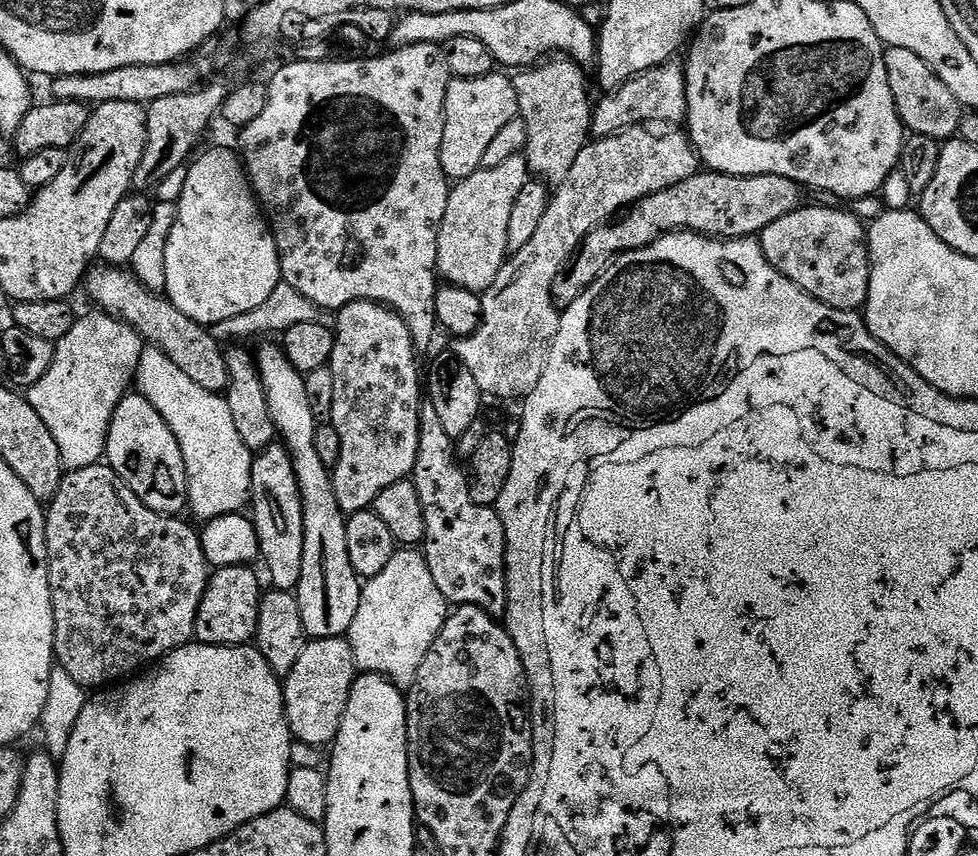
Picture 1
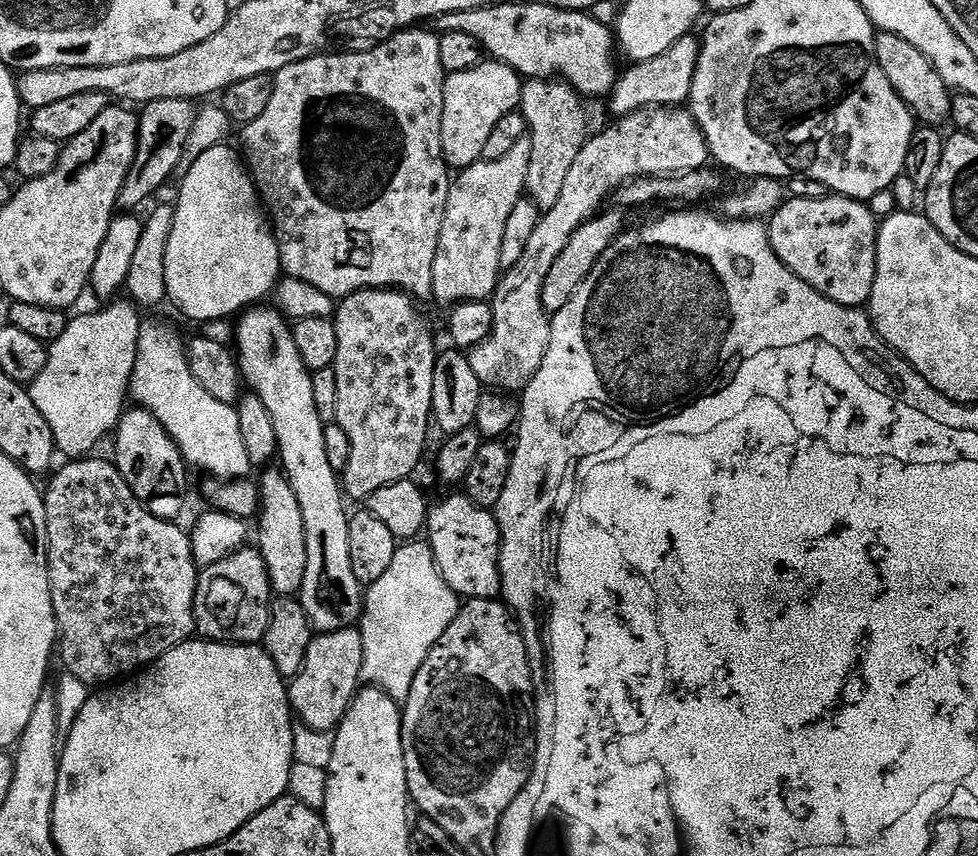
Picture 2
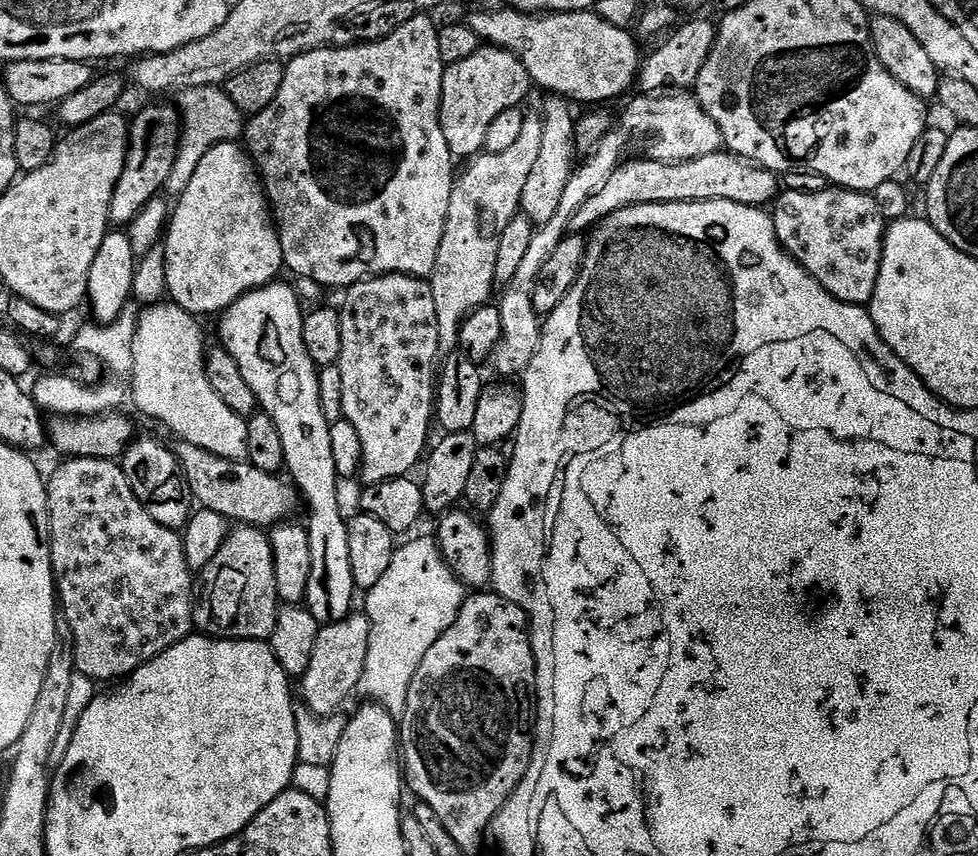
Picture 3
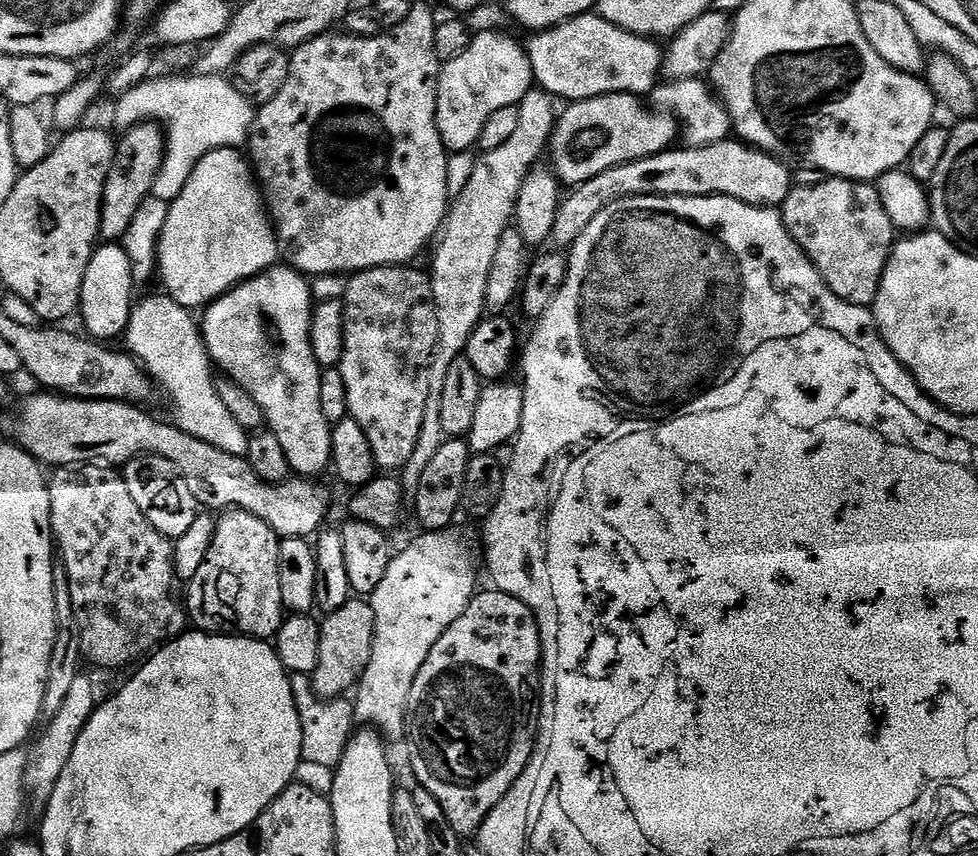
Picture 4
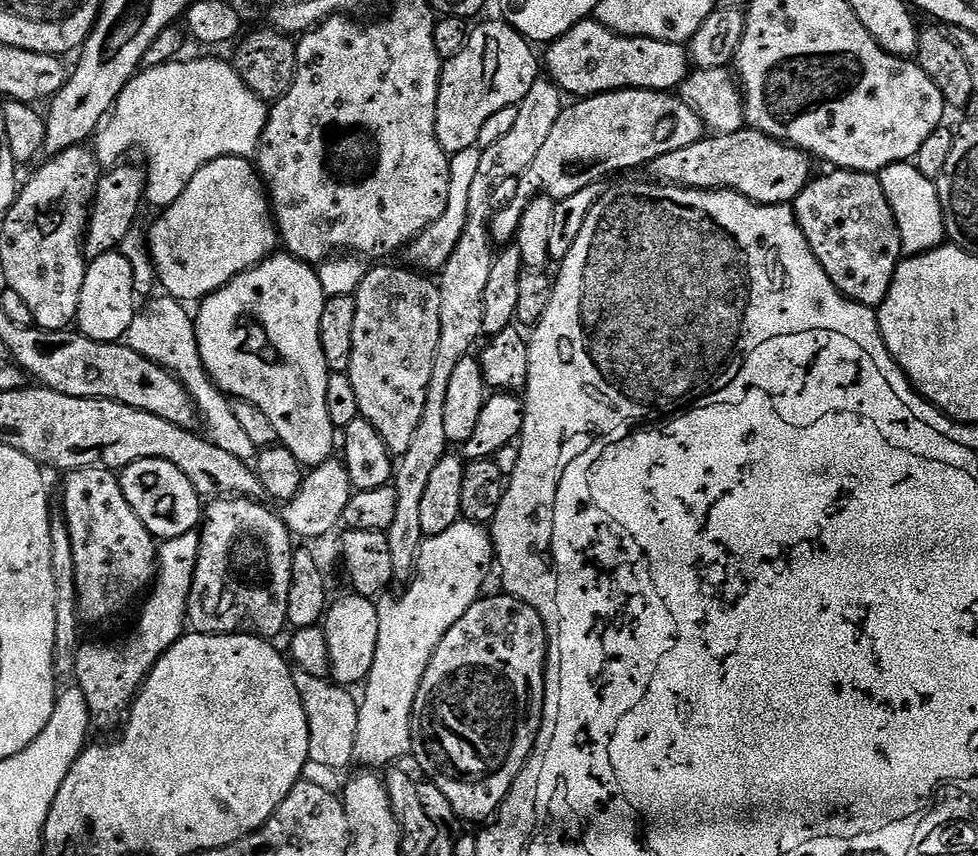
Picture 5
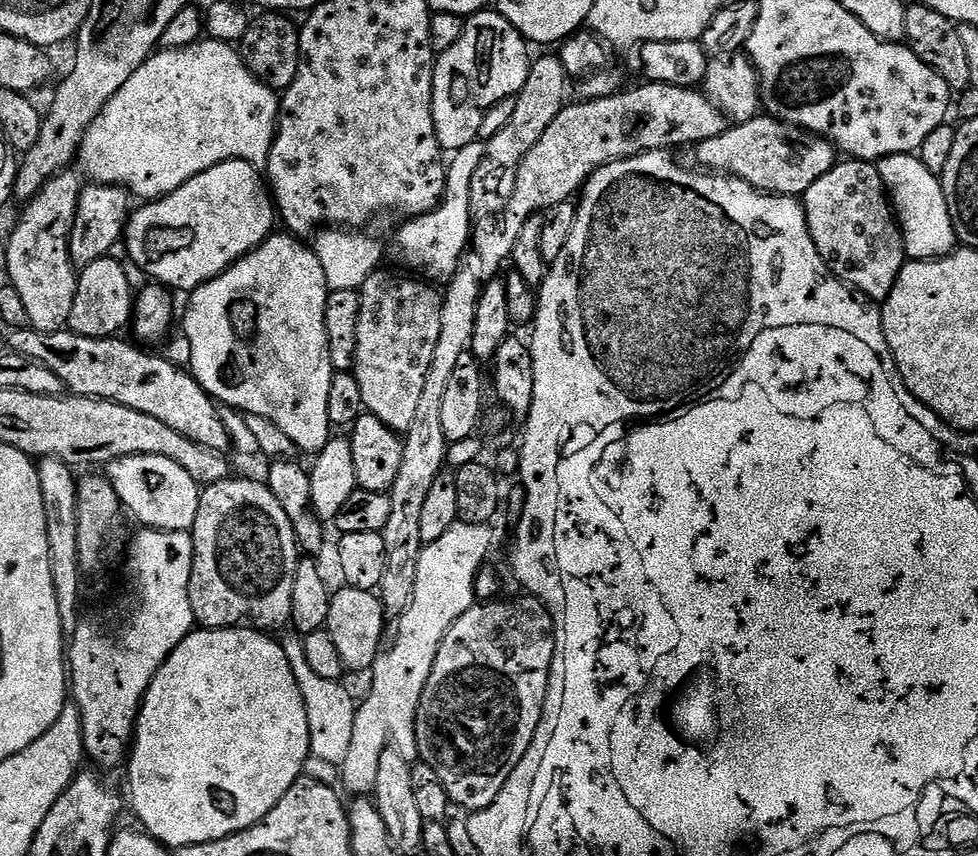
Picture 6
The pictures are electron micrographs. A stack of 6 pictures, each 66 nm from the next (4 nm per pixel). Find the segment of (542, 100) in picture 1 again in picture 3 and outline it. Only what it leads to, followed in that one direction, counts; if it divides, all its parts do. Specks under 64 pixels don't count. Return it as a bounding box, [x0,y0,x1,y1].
[520,94,577,226]

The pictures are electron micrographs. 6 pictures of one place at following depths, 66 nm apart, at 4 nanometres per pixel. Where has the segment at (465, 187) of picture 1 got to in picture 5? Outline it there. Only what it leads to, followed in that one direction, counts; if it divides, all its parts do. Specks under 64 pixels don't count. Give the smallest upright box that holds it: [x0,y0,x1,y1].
[387,78,566,578]

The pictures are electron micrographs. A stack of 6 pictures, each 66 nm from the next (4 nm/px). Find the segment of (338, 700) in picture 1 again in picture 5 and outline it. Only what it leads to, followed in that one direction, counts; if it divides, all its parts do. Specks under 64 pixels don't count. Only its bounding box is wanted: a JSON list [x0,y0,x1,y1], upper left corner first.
[322,594,378,686]

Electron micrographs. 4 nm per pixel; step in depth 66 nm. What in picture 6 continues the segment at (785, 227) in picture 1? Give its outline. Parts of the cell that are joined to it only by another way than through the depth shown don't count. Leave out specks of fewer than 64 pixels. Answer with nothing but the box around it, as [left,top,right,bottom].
[802,159,906,302]

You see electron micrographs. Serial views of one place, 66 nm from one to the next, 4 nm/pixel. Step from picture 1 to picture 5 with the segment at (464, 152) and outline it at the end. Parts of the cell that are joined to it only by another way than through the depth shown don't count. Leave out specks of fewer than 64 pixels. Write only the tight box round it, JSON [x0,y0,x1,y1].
[436,19,542,154]

